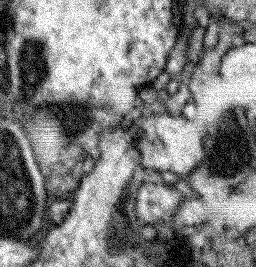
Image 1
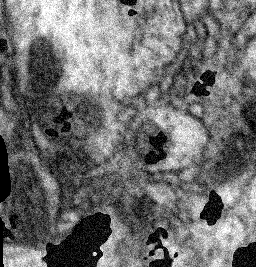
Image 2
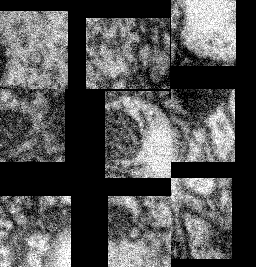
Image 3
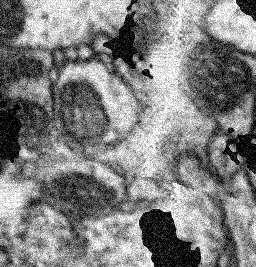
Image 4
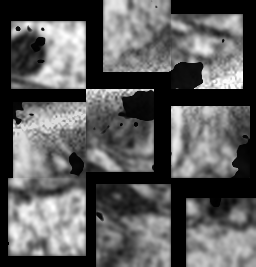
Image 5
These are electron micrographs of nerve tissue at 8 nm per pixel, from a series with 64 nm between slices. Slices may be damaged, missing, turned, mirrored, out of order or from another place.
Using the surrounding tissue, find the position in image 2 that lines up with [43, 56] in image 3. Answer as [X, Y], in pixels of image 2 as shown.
[105, 54]

